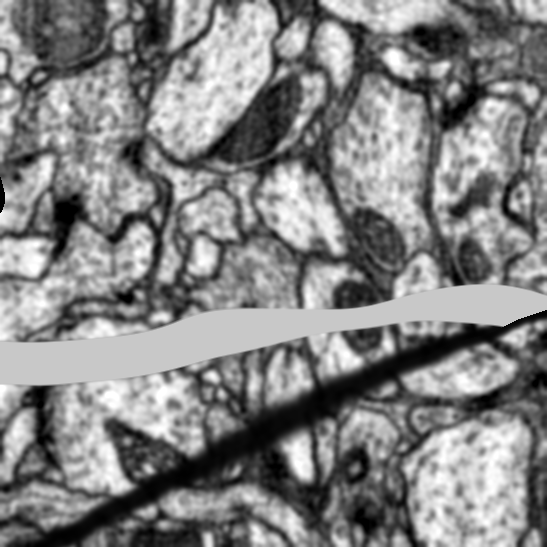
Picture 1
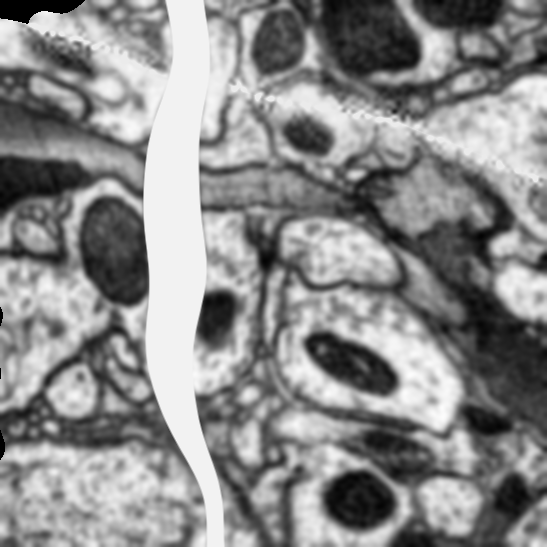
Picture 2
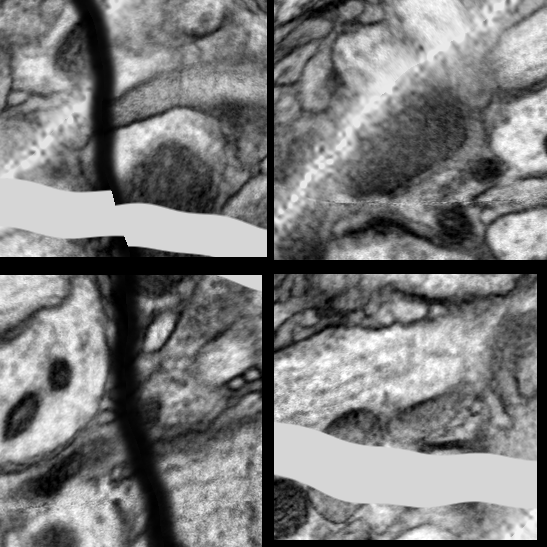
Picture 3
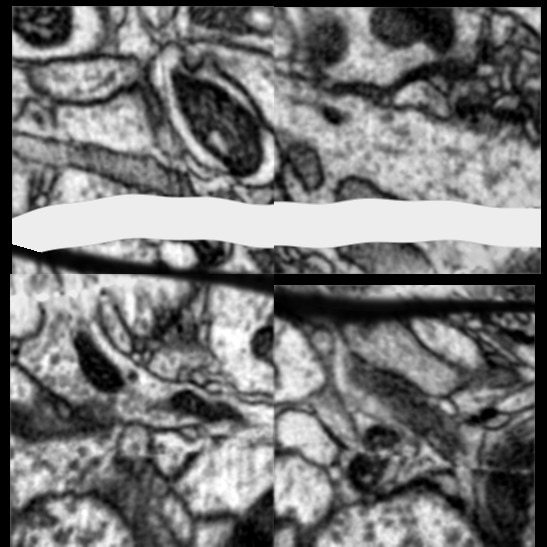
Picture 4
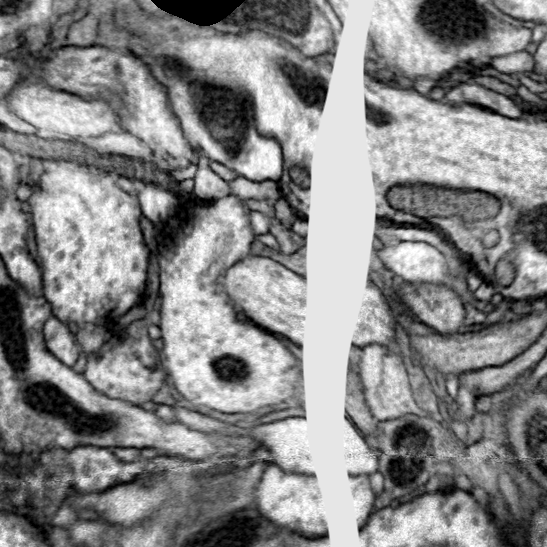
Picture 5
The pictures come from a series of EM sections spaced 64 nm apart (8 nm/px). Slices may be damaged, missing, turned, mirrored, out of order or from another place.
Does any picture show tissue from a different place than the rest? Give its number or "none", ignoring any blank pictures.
1

